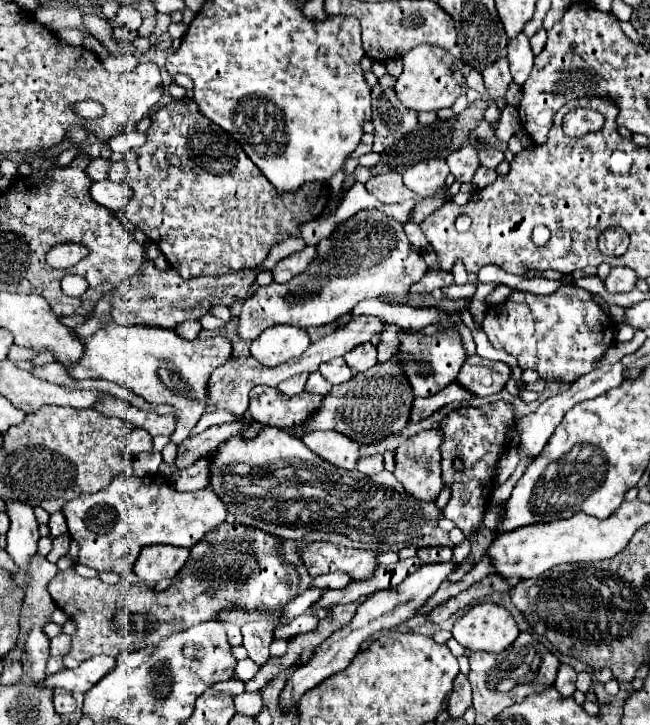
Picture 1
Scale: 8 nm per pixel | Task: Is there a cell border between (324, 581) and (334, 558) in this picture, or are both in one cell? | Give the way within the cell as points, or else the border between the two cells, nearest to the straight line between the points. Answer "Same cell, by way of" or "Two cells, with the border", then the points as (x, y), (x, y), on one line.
Two cells, with the border (315, 579), (318, 576), (324, 574), (340, 571), (349, 574), (350, 576), (352, 576), (352, 578), (354, 578), (355, 581)

